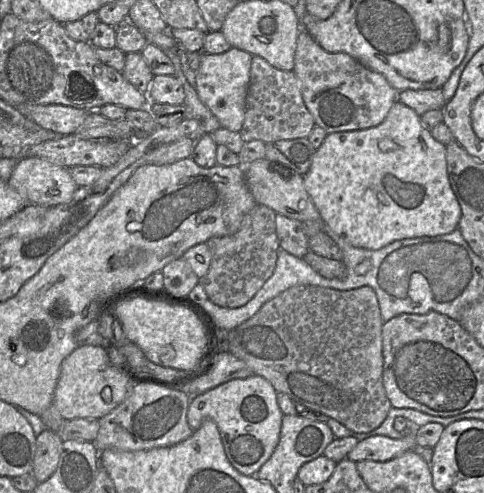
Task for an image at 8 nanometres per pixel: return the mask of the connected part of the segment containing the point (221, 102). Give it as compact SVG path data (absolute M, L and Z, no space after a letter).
M235 47L221 54L202 52L200 66L195 71L195 88L199 99L217 118L222 128L233 132L239 132L244 122L251 61L250 53Z

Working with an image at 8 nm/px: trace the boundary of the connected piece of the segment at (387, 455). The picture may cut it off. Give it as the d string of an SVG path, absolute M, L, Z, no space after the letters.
M404 435L400 439L391 439L386 436L371 436L359 441L350 451L346 459L355 463L360 461L386 462L399 455L416 450L416 436Z

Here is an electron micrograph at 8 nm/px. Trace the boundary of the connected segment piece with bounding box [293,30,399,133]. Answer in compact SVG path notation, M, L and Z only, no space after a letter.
M301 30L297 38L293 72L315 125L327 133L375 127L384 121L398 99L399 91L384 75L365 67L345 52L325 51L305 30Z

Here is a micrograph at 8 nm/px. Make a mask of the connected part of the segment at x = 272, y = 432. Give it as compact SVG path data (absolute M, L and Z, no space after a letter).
M253 374L244 379L232 379L191 398L187 421L194 432L205 419L213 420L232 466L245 476L256 477L279 442L284 414L279 408L276 395L277 391L272 384L261 376Z

